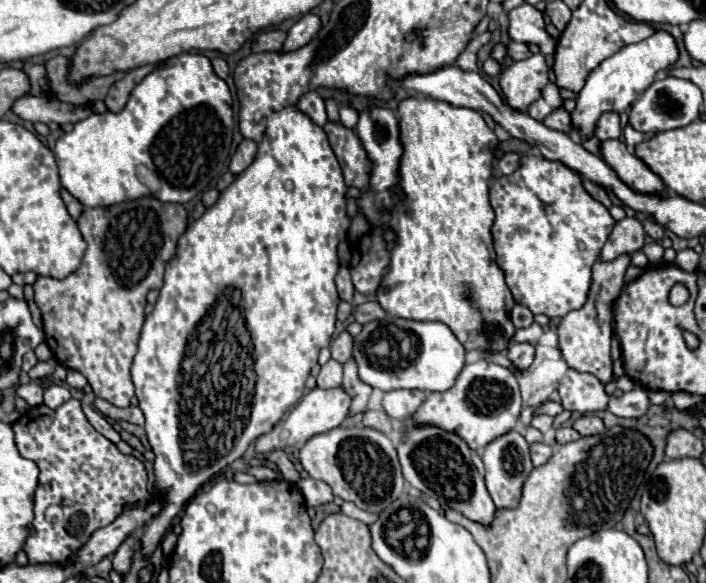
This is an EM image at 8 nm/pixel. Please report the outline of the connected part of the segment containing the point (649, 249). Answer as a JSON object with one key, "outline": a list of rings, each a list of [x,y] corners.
{"outline":[[[657,242],[645,244],[642,250],[650,263],[656,263],[663,259],[664,249]]]}

